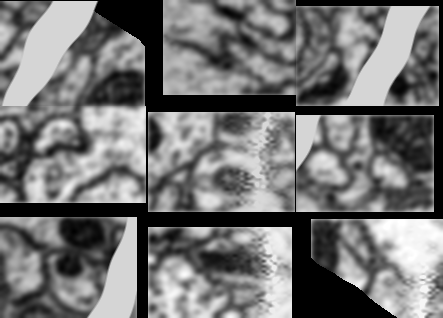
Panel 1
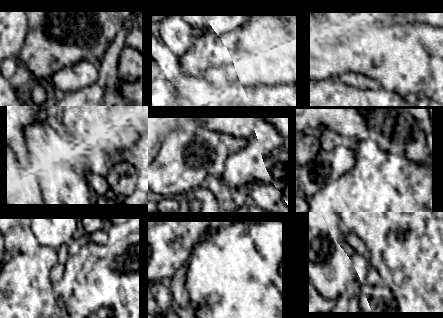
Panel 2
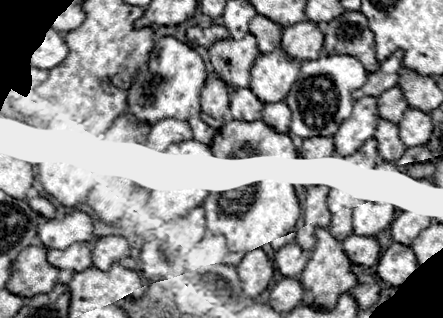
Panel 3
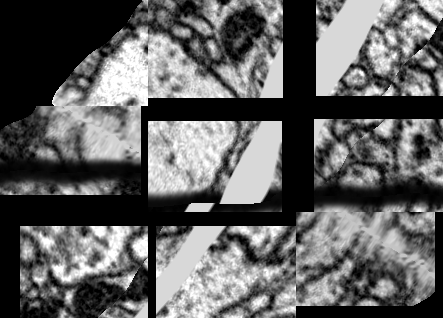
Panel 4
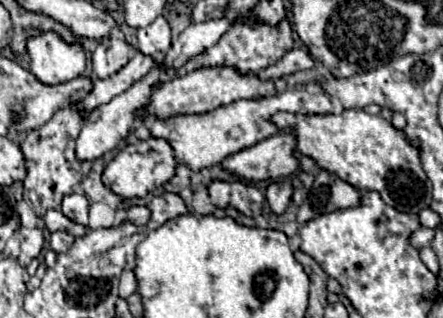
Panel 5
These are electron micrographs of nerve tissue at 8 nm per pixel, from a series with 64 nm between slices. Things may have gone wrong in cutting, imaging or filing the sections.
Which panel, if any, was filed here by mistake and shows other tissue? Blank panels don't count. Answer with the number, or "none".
3

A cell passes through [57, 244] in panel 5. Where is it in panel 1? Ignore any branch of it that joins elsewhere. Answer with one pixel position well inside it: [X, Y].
[9, 169]

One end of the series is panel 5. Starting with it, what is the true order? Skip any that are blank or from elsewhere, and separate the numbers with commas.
5, 4, 2, 1

